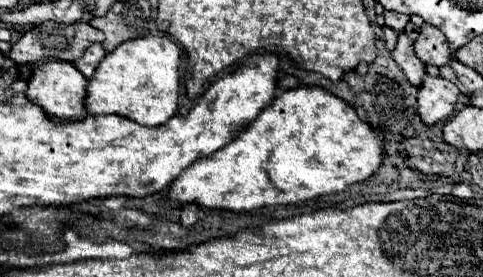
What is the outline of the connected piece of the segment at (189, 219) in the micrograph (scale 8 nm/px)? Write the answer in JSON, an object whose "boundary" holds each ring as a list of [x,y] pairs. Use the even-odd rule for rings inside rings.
{"boundary":[[[186,204],[183,206],[180,221],[185,228],[191,228],[198,221],[197,208],[198,206],[196,204]]]}

